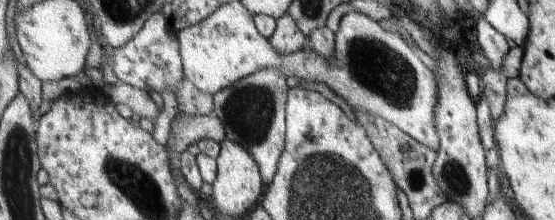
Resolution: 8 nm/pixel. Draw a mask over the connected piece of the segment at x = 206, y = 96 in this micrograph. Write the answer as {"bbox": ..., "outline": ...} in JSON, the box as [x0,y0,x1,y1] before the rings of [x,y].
{"bbox":[174,78,215,117],"outline":[[[188,78],[184,79],[182,86],[179,87],[179,90],[176,93],[176,100],[178,103],[177,115],[174,117],[178,117],[180,114],[188,114],[191,116],[212,116],[215,113],[215,96],[211,93],[203,92],[198,86],[195,86],[192,81]]]}

